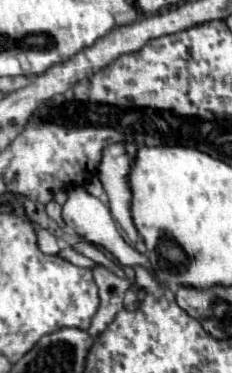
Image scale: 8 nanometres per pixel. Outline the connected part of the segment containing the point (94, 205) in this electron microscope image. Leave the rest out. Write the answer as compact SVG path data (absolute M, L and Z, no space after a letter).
M74 187L70 193L68 193L68 201L62 205L62 219L68 227L72 227L82 239L94 243L94 245L100 245L104 249L108 249L112 255L116 255L116 259L122 263L122 265L148 265L148 259L144 255L140 255L130 243L124 241L124 237L118 233L118 227L116 227L116 221L112 219L110 215L110 209L106 205L100 203L100 199L92 197L90 193L86 193L82 187Z

